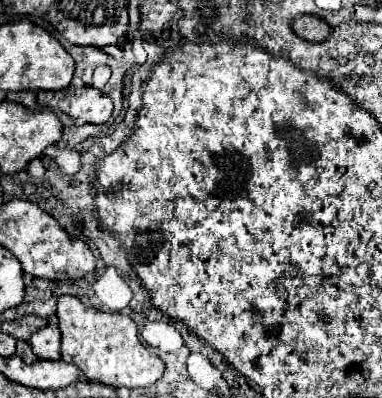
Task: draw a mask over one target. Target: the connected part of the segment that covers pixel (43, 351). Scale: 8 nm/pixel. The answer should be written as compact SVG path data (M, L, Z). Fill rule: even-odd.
M45 325L43 329L35 331L29 339L33 353L37 355L37 359L59 359L61 357L61 333L57 325Z

